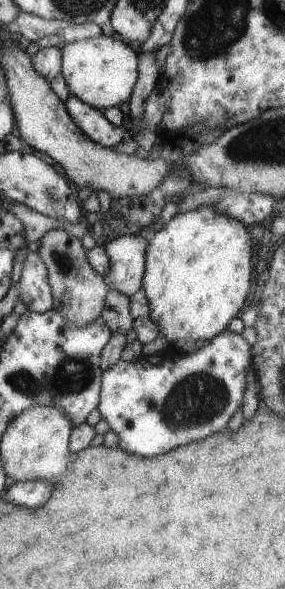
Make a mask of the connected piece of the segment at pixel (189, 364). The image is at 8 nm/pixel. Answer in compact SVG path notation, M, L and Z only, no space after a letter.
M226 329L210 341L202 341L202 347L190 354L181 353L161 365L151 365L148 361L116 361L112 367L101 371L100 401L97 409L108 429L118 435L119 449L136 453L142 457L160 455L178 445L200 441L220 429L226 429L238 413L242 413L242 399L246 389L246 371L252 362L248 343Z

